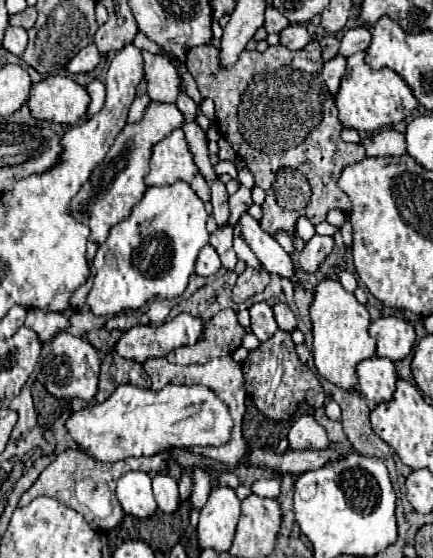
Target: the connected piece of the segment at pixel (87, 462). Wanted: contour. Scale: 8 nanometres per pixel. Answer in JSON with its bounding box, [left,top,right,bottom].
[19,449,169,531]

